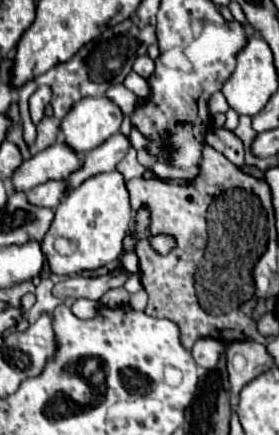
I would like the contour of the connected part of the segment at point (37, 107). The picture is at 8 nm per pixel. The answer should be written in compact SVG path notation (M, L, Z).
M39 85L35 93L29 97L29 109L31 109L31 119L33 123L39 123L45 111L45 105L51 99L51 87L49 85Z

